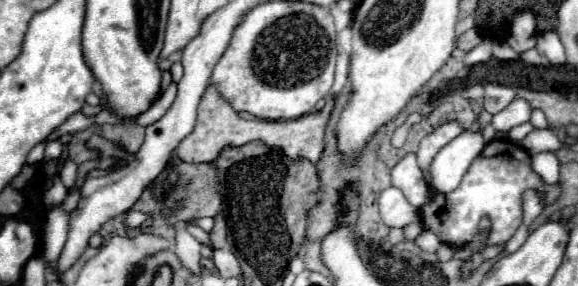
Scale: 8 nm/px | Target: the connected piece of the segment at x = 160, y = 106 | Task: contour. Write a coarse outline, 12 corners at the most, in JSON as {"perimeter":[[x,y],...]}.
{"perimeter":[[177,86],[165,90],[137,120],[141,126],[157,122],[173,104]]}

